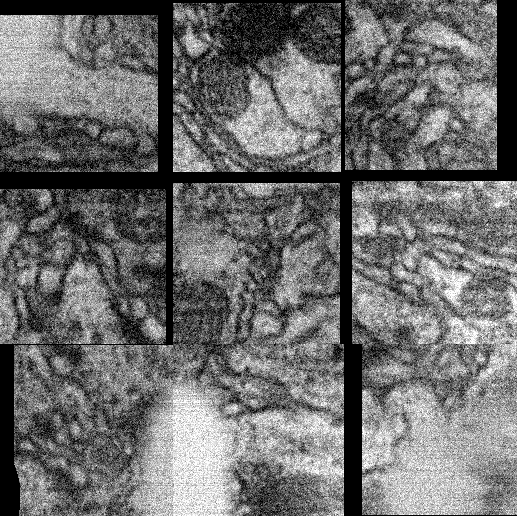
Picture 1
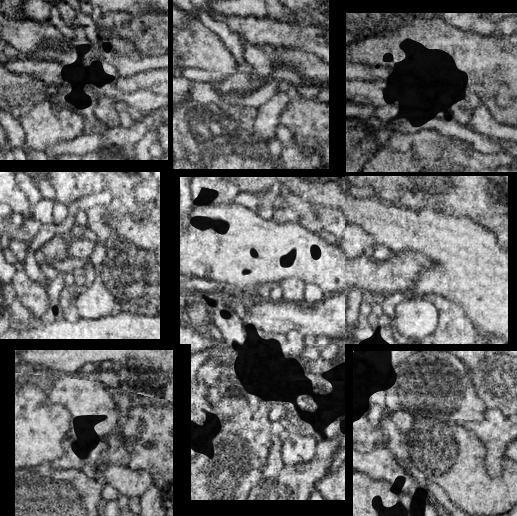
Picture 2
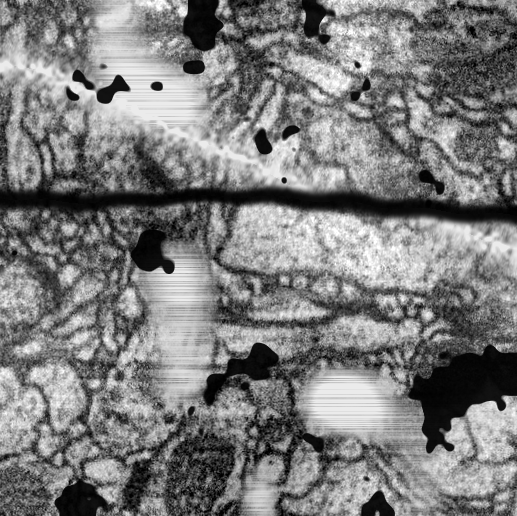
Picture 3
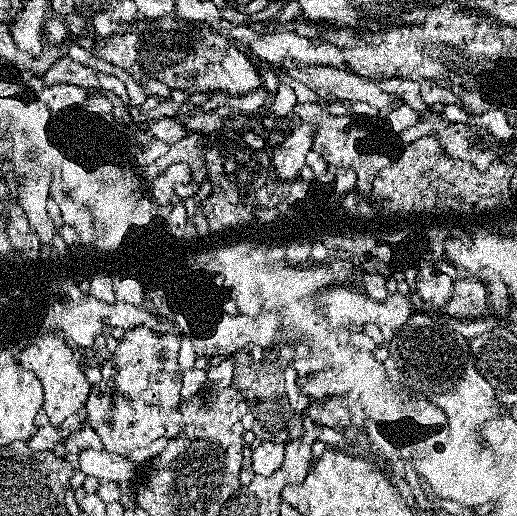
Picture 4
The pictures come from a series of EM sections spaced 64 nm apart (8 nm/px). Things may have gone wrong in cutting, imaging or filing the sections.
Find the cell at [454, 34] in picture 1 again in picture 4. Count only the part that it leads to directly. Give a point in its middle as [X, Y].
[339, 87]

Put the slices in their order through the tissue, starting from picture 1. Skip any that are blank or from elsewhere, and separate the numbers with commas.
1, 3, 4, 2

